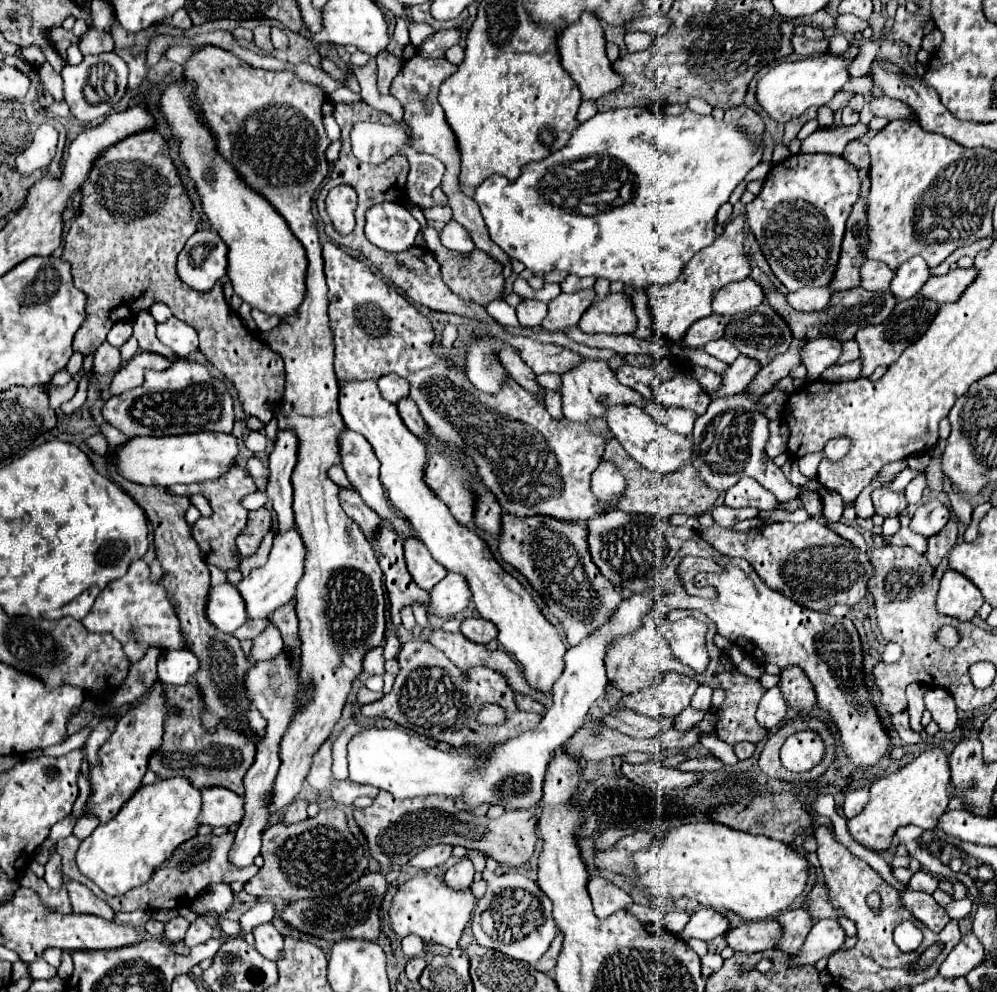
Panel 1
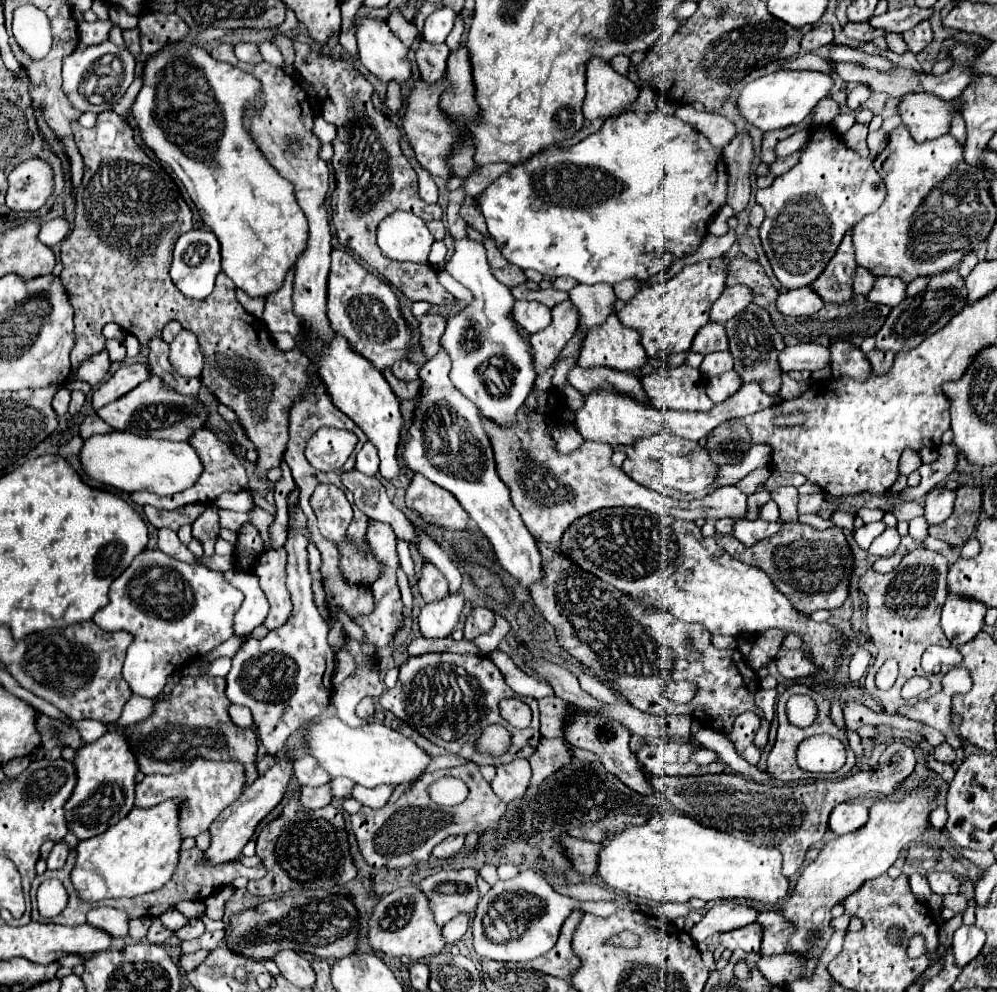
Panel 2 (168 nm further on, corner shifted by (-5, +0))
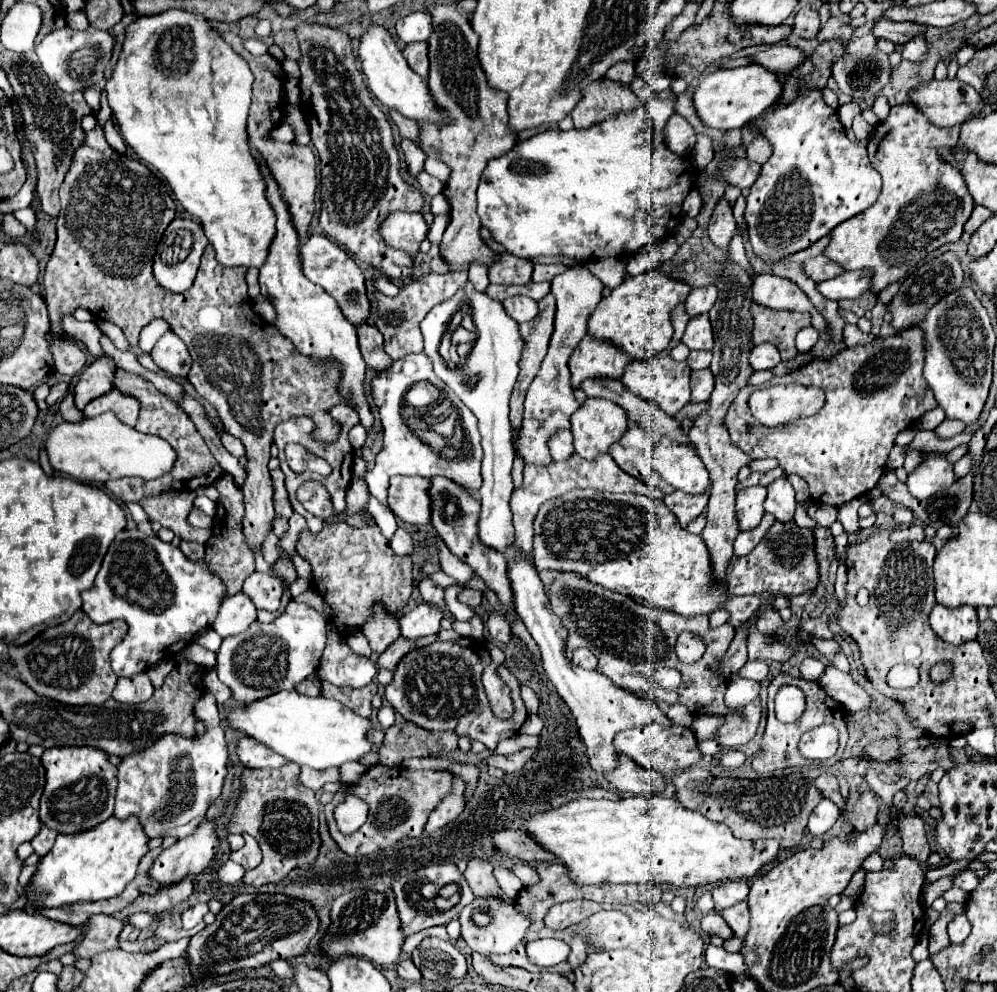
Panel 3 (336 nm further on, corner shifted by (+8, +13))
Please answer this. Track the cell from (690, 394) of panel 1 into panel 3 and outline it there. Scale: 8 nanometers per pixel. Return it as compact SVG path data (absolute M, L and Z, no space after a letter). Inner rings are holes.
M662 352L654 358L646 360L632 360L626 366L626 372L622 376L622 382L628 390L638 394L640 398L658 404L666 414L674 416L686 402L690 402L690 368L686 362L674 360L670 354Z

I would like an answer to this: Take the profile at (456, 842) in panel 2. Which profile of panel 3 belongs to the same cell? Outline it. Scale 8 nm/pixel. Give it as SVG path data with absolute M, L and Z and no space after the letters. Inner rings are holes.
M454 776L454 778L456 778L456 786L452 786L450 798L446 798L446 800L430 814L430 818L428 818L428 822L426 822L426 832L438 830L438 828L454 822L454 820L462 814L464 804L466 804L466 802L464 802L464 796L462 796L464 784L462 784L462 780L460 780L458 776Z

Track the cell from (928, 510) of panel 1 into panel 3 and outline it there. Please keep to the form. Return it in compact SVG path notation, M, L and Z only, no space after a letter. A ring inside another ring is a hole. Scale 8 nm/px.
M930 454L930 460L922 462L908 476L906 486L914 498L924 500L924 498L930 498L932 494L942 492L948 486L952 486L954 480L956 480L956 474L952 472L952 464L948 464L944 460L944 456Z

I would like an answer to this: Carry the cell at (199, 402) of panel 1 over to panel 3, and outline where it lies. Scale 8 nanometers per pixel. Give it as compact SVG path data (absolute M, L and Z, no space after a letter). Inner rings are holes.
M114 388L108 394L102 394L100 398L94 398L84 408L84 414L90 418L90 416L98 416L106 410L112 410L122 422L126 422L130 426L136 426L138 414L140 414L140 402L134 396L124 394L118 388Z

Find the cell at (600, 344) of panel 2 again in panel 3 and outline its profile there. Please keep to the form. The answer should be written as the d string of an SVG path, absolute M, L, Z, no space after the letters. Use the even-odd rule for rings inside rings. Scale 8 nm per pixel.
M586 334L568 360L568 368L572 372L572 386L578 388L582 380L594 376L622 378L624 366L630 360L632 358L622 348L616 348L612 342Z

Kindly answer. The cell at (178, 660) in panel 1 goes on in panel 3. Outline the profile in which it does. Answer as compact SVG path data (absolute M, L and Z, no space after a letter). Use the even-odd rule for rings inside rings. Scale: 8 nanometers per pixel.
M210 627L200 630L195 637L195 642L198 642L204 648L208 648L208 650L212 650L212 652L216 652L220 648L222 638Z

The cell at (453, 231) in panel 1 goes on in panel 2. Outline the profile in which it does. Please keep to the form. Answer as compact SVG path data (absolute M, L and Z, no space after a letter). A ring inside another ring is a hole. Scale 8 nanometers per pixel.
M469 237L455 241L455 251L445 269L453 275L453 279L473 293L473 301L461 313L449 315L445 333L441 337L441 347L449 353L453 363L449 379L467 399L477 405L481 415L501 427L511 427L517 423L517 411L537 379L533 371L531 347L523 341L517 323L511 319L515 299L509 287L493 277L485 257L485 247ZM467 329L475 329L477 333L477 345L471 351L461 345Z

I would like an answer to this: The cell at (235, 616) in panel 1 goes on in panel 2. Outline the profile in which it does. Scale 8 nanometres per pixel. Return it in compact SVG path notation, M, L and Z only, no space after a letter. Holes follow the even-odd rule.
M159 549L141 551L141 555L133 559L123 575L113 581L109 599L111 603L99 609L93 615L93 621L105 631L133 633L135 639L125 657L123 679L129 683L131 691L141 697L157 697L173 671L225 643L233 633L233 615L243 603L241 591L237 591L237 587L231 587L219 571L211 571L203 565L189 565L185 561L177 561Z

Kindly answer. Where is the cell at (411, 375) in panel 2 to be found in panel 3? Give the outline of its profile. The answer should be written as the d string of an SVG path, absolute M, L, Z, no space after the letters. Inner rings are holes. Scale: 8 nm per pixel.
M450 270L446 274L430 274L430 276L412 280L410 284L402 286L402 290L396 298L386 298L378 292L376 294L378 316L374 316L374 322L384 336L384 352L392 360L398 360L412 352L422 352L424 340L420 334L420 322L424 320L424 316L428 314L428 310L432 306L436 306L438 302L442 302L446 298L452 298L452 294L456 294L456 290L466 282L466 278L468 278L466 270Z

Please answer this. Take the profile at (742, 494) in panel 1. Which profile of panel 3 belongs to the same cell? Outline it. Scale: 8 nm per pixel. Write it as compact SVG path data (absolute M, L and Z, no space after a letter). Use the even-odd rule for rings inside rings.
M750 486L738 492L736 496L736 518L740 530L750 530L760 524L760 518L764 514L764 498L766 488L764 486Z

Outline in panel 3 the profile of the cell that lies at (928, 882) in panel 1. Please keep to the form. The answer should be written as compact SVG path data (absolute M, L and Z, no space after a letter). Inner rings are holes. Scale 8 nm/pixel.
M964 870L964 872L960 872L958 876L954 876L954 880L952 880L952 884L954 886L958 886L958 888L962 888L962 890L974 890L976 888L976 882L978 882L978 878L976 878L976 874L974 872L970 872L970 870Z

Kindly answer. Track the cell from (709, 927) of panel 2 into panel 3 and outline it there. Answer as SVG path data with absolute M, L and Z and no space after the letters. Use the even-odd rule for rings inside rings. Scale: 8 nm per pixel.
M722 882L718 886L712 888L712 896L714 896L714 910L722 912L730 906L734 906L736 902L744 900L750 892L748 882Z

